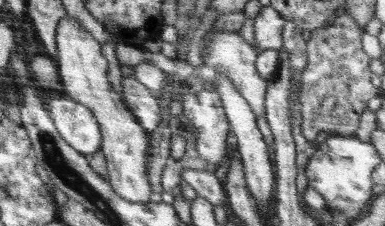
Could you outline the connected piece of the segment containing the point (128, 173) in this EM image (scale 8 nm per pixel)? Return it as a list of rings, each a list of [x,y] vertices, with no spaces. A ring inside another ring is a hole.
[[[63,16],[56,28],[57,66],[60,82],[70,98],[94,110],[102,126],[103,153],[109,171],[113,191],[127,201],[151,202],[155,197],[150,184],[150,137],[152,131],[139,121],[138,114],[131,111],[123,92],[111,81],[111,57],[103,53],[103,41],[96,41],[83,25],[71,16]]]

